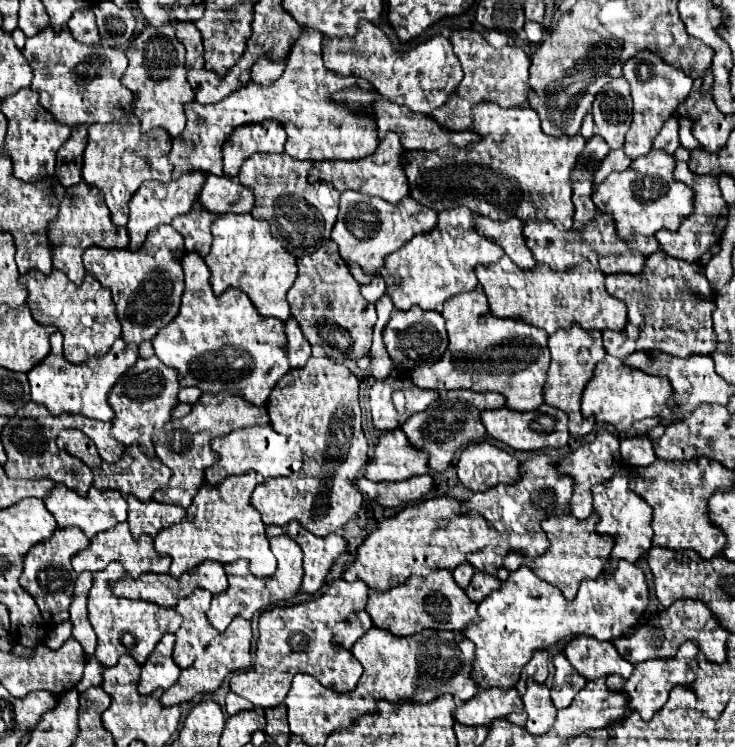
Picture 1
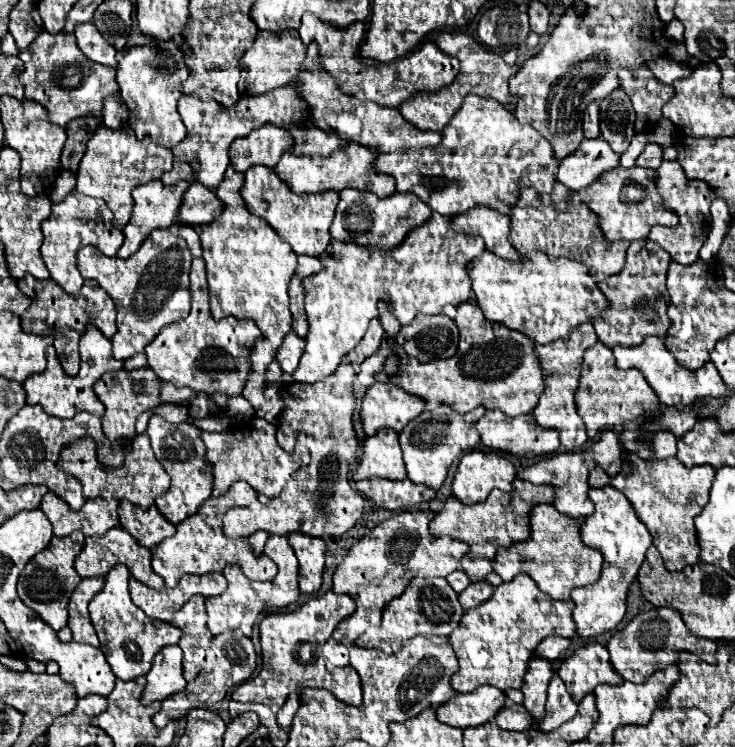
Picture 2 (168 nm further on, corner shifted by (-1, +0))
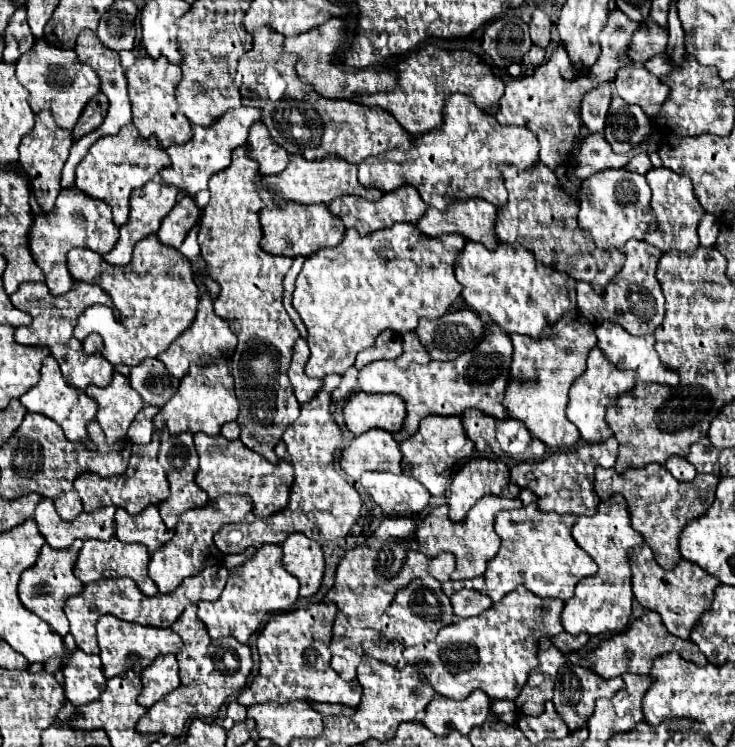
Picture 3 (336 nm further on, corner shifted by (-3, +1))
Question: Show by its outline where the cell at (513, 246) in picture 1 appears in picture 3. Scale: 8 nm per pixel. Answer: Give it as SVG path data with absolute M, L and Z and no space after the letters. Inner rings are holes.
M469 199L467 203L453 203L447 211L435 211L433 207L417 221L417 227L425 235L461 233L469 241L483 243L487 249L495 249L495 215L497 207L483 199Z

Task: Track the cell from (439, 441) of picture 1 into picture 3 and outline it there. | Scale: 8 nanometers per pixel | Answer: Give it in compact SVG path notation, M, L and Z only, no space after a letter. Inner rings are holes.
M427 417L421 421L417 433L409 435L399 443L399 449L403 453L403 473L415 477L421 485L427 487L431 495L443 495L447 489L447 483L451 481L451 475L457 465L461 465L465 459L469 459L475 451L471 439L467 439L467 433L463 431L463 423L459 417Z

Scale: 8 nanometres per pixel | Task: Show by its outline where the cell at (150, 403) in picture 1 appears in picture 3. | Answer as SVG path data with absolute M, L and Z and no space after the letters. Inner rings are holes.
M117 371L107 387L87 387L85 393L99 403L97 421L109 445L127 435L131 421L145 405L143 399L139 399L139 393L129 385L129 379Z

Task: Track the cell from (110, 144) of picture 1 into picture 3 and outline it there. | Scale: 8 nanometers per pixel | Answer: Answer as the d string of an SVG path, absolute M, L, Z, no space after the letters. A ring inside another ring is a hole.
M123 133L105 135L97 139L85 159L77 165L77 181L75 185L87 193L89 197L103 199L113 209L113 221L121 227L129 219L129 195L135 187L143 187L143 183L159 177L159 171L167 167L171 159L167 159L167 151L157 147L151 141L139 141L129 145Z

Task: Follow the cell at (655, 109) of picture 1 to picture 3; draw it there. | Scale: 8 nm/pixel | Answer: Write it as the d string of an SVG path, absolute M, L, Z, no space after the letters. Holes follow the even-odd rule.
M643 65L621 67L621 71L617 71L615 85L627 103L639 105L651 119L659 115L661 103L665 103L669 95L667 83L659 81L659 77L651 75Z

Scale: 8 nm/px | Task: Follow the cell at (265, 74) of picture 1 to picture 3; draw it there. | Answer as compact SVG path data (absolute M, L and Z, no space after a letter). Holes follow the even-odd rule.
M269 27L257 29L253 33L253 47L239 59L233 79L241 93L241 103L263 109L261 121L271 131L275 143L307 159L323 159L335 153L349 163L361 163L365 157L377 157L389 149L415 147L415 137L405 133L389 111L347 99L327 99L303 83L295 71L297 57L283 49L283 39L283 35Z

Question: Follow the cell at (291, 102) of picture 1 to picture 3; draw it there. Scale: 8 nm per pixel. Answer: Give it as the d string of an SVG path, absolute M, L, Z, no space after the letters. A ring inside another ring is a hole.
M239 107L239 109L227 111L225 115L215 119L215 123L211 123L207 127L191 123L193 137L185 145L175 145L175 147L167 149L167 153L171 157L171 171L169 171L169 167L161 171L163 181L167 185L171 183L171 185L175 185L181 191L191 193L191 195L207 189L207 183L209 183L211 175L229 167L231 151L247 141L249 127L253 123L259 123L259 121L261 121L261 111L257 107Z

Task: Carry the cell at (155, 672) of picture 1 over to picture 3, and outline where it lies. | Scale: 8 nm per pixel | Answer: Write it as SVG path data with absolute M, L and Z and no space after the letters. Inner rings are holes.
M159 655L159 659L155 659L153 665L145 667L141 671L141 681L143 681L143 691L137 701L143 707L151 707L159 699L163 699L169 691L173 691L181 685L177 657L175 655Z

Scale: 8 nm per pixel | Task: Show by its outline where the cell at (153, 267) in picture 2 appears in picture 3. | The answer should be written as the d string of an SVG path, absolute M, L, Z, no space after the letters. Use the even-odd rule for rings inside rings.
M147 235L147 239L141 239L133 249L133 261L123 267L109 265L99 253L87 249L71 249L67 253L67 263L75 281L101 285L121 313L119 321L123 331L127 331L123 339L123 353L101 353L113 366L125 364L135 367L147 357L157 357L195 319L199 289L193 281L191 261L179 249L159 243L157 235Z

